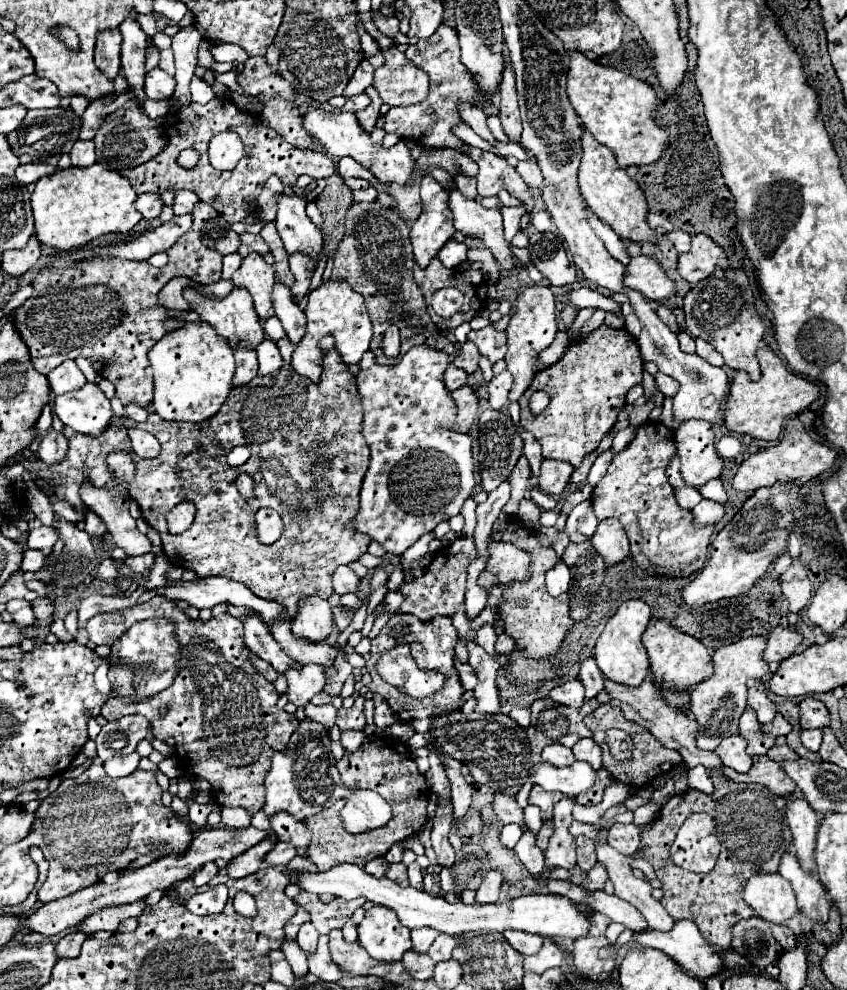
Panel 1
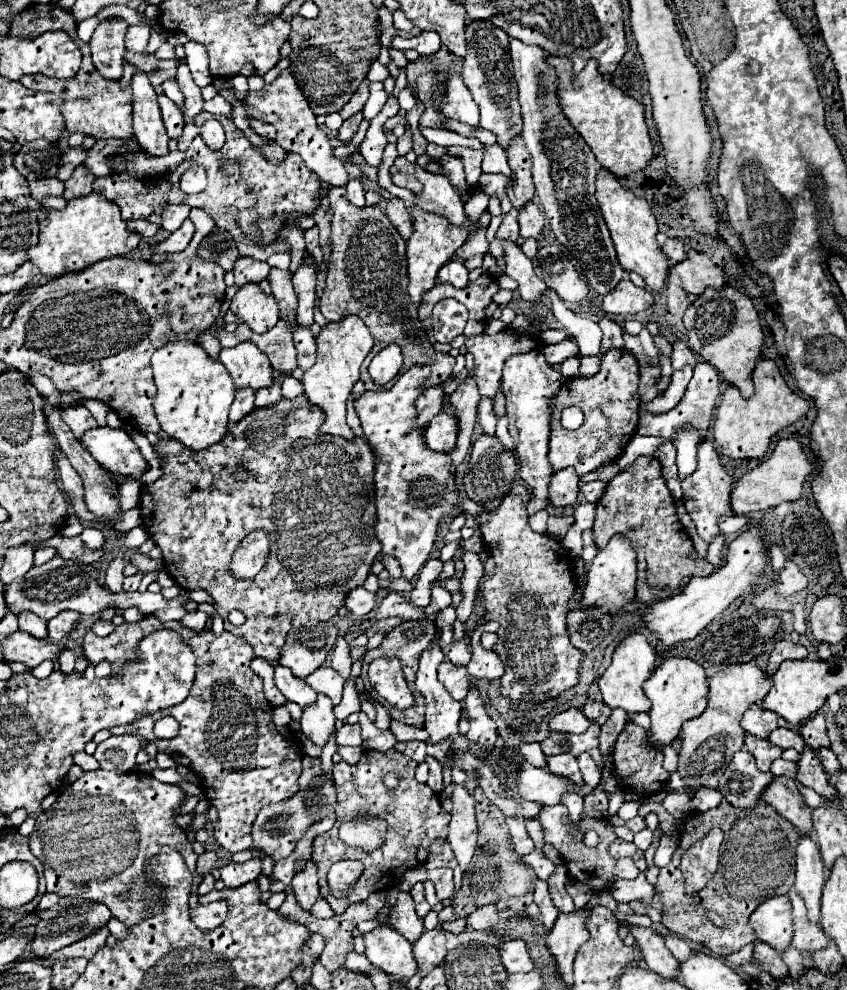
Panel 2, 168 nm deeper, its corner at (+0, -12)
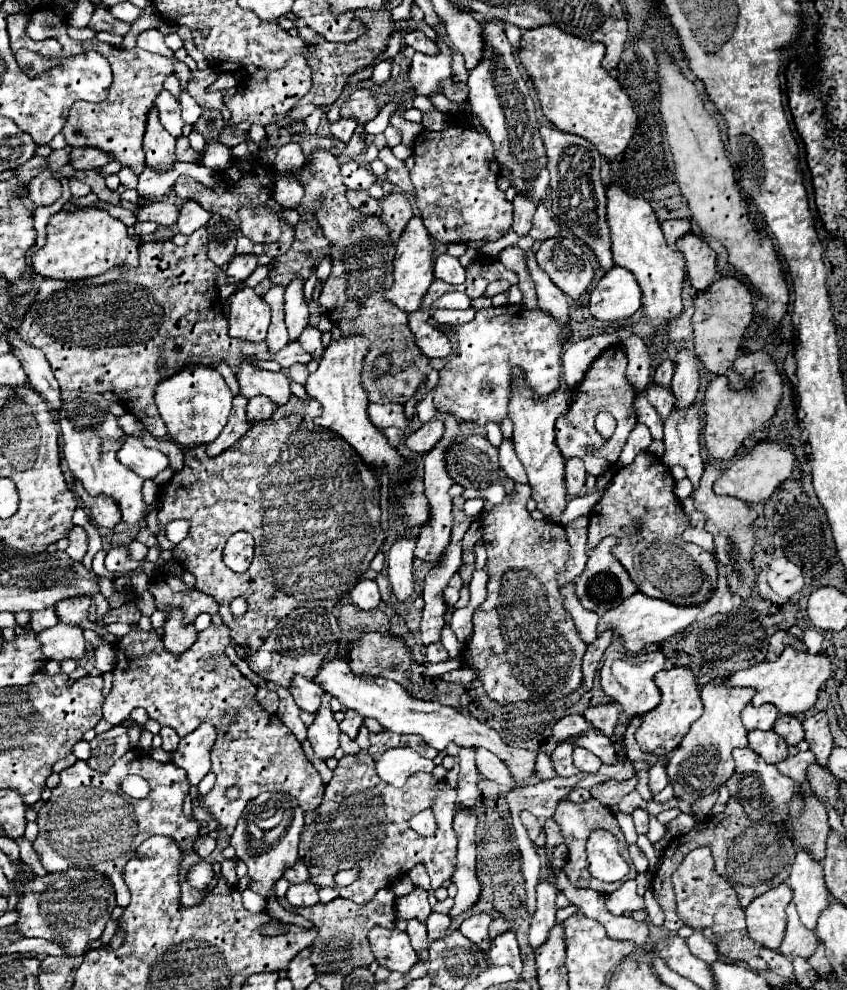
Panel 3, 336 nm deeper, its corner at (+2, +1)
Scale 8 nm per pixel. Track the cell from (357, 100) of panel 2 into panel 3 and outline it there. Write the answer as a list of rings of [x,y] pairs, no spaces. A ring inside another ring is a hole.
[[[355,89],[353,95],[341,105],[341,117],[355,119],[361,125],[369,123],[377,113],[379,107],[373,89]]]

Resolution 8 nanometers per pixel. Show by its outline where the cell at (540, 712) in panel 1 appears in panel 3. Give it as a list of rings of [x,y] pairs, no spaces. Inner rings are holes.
[[[589,729],[585,735],[573,739],[573,743],[589,749],[591,753],[595,753],[595,755],[597,755],[603,763],[607,763],[607,765],[617,763],[617,753],[615,753],[613,743],[611,743],[605,735],[597,733],[597,731],[593,731],[593,729]]]

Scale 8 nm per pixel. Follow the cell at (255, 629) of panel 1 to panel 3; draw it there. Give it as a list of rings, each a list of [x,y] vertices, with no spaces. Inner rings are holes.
[[[295,675],[289,691],[291,691],[295,703],[299,705],[299,709],[303,709],[307,713],[317,713],[317,707],[321,705],[323,689],[315,681],[309,681],[301,675]]]

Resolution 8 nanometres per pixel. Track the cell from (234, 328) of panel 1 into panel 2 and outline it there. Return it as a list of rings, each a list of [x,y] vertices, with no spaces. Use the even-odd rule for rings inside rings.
[[[245,340],[235,348],[221,348],[219,360],[231,372],[235,388],[249,386],[259,390],[273,382],[271,362],[255,344],[251,344],[251,340]]]

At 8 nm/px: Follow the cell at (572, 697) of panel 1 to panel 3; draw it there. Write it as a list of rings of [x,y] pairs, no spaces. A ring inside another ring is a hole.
[[[567,715],[561,721],[557,721],[557,725],[553,727],[553,739],[555,743],[565,743],[575,739],[575,735],[583,735],[589,729],[589,723],[583,719],[583,715]]]

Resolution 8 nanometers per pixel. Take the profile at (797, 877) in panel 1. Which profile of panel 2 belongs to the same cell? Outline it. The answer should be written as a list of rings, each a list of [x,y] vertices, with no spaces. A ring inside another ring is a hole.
[[[789,890],[787,896],[791,898],[793,916],[795,916],[793,946],[799,948],[801,952],[815,952],[825,948],[829,944],[829,936],[819,928],[819,924],[811,924],[807,920],[807,908],[803,904],[803,898],[795,890]]]

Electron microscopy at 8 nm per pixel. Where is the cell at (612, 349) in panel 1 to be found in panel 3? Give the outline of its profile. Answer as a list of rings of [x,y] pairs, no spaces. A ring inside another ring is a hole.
[[[619,345],[609,347],[605,353],[601,353],[595,359],[595,363],[587,371],[581,385],[573,391],[575,401],[571,403],[569,413],[557,419],[555,435],[557,435],[557,445],[561,449],[561,455],[565,459],[581,457],[585,461],[587,473],[593,477],[601,477],[609,467],[613,467],[617,463],[619,453],[627,441],[627,435],[637,425],[637,415],[633,409],[637,391],[629,385],[629,381],[625,377],[625,369],[627,369],[627,357],[625,357],[623,349]],[[599,411],[609,411],[617,421],[615,435],[609,441],[603,441],[603,437],[595,429],[595,415]]]

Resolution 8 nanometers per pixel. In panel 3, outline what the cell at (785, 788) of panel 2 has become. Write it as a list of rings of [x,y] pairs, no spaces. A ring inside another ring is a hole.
[[[803,795],[791,801],[789,813],[793,819],[795,845],[813,853],[813,859],[821,861],[825,857],[825,843],[831,831],[825,805],[815,795]]]

